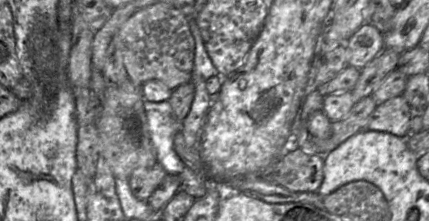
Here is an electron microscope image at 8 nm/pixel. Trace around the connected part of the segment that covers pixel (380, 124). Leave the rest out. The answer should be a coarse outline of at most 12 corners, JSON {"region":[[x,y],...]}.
{"region":[[404,95],[377,105],[366,125],[400,138],[410,133]]}

